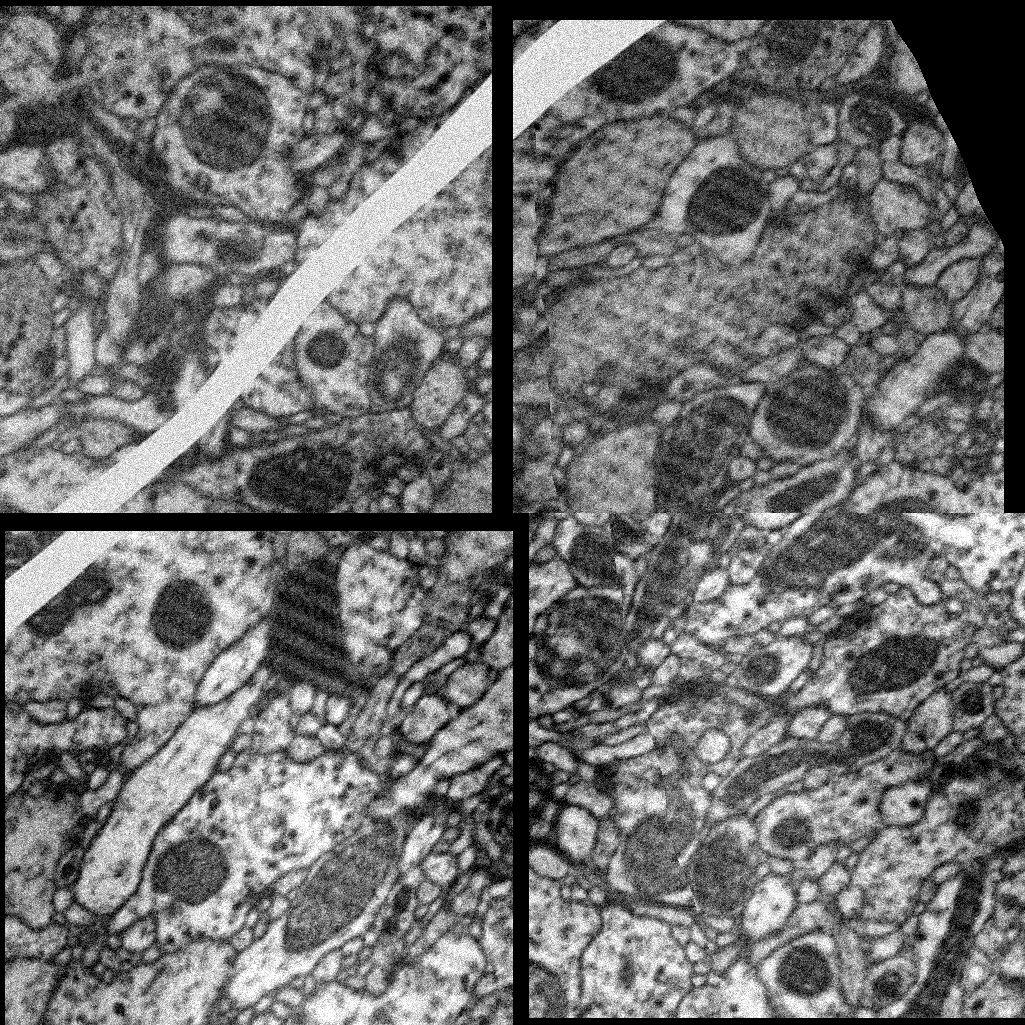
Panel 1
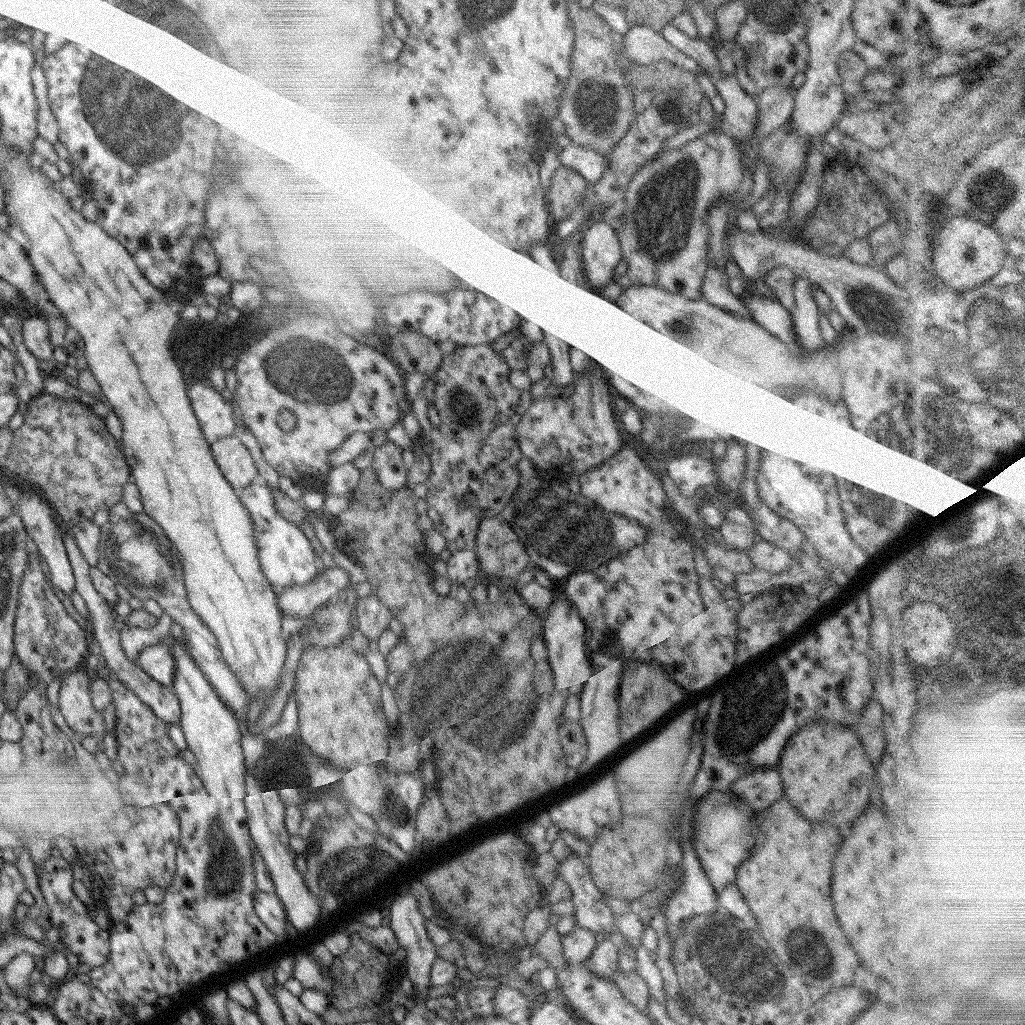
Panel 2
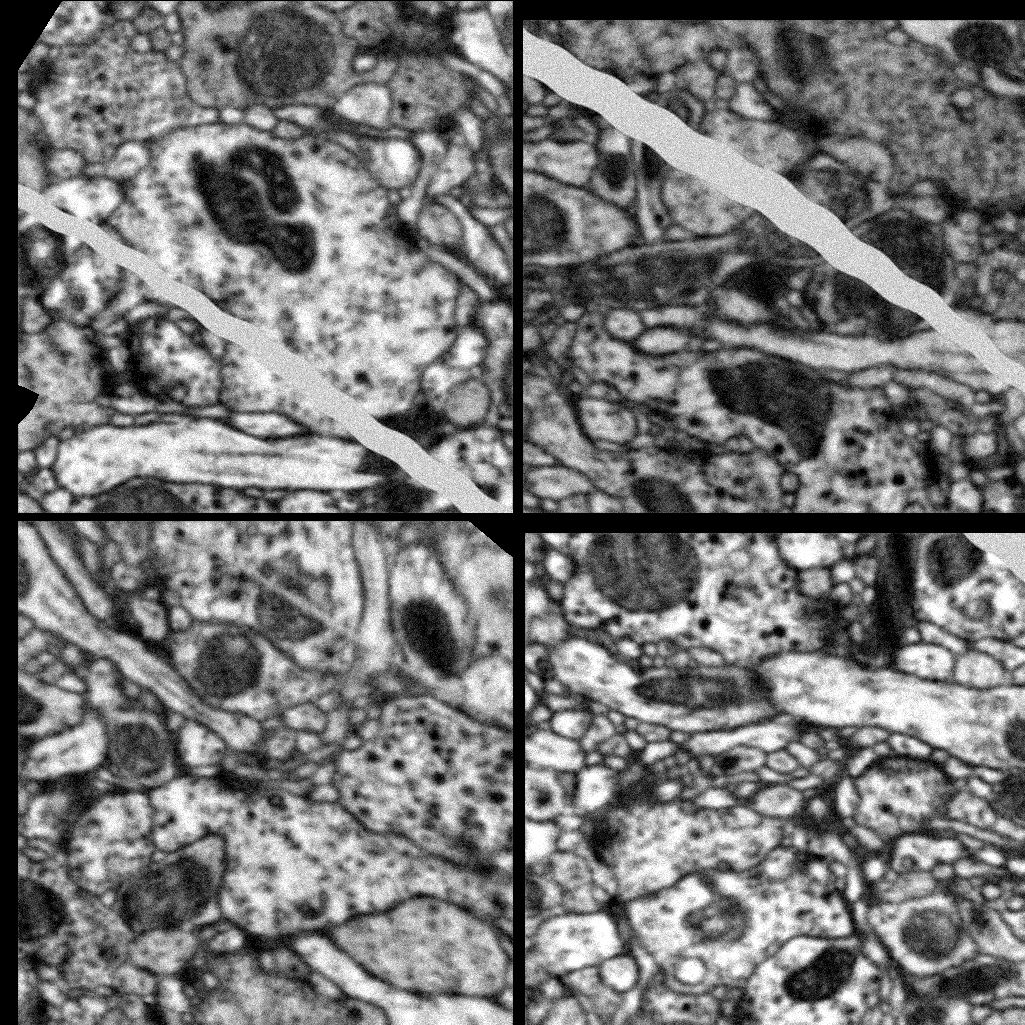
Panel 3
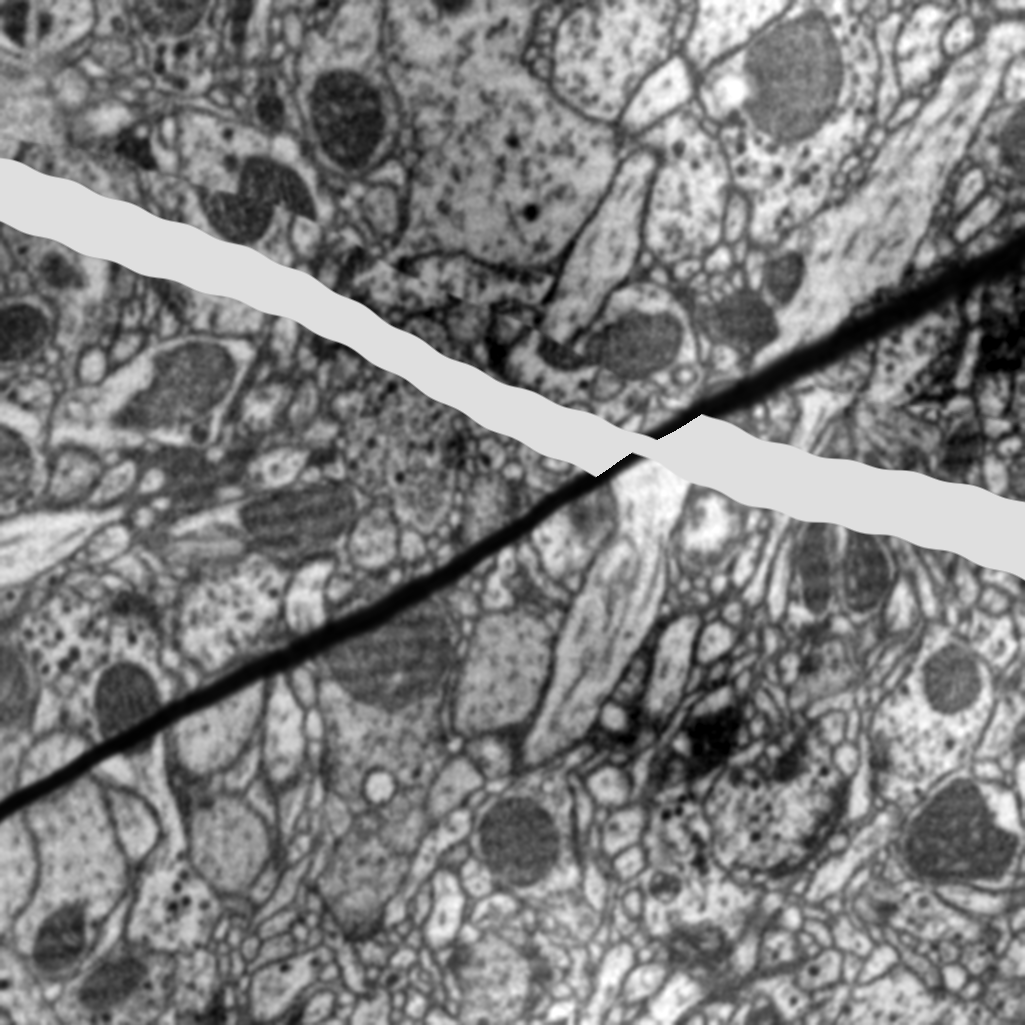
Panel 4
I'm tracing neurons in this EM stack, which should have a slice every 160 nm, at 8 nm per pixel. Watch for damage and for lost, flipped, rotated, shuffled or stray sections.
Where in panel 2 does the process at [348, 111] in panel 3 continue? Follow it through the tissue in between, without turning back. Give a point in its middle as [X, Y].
[642, 45]

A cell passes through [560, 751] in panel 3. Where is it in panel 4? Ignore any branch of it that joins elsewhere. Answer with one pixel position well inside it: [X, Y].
[1024, 77]

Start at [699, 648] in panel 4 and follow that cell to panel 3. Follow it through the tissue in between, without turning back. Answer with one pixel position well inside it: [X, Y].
[626, 324]

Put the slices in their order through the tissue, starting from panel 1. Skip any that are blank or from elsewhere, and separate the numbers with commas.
1, 3, 2, 4

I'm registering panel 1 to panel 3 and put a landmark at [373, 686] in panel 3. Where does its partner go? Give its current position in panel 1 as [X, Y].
[336, 30]

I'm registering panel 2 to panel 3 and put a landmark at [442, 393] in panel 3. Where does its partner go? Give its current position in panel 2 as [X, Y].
[412, 317]

